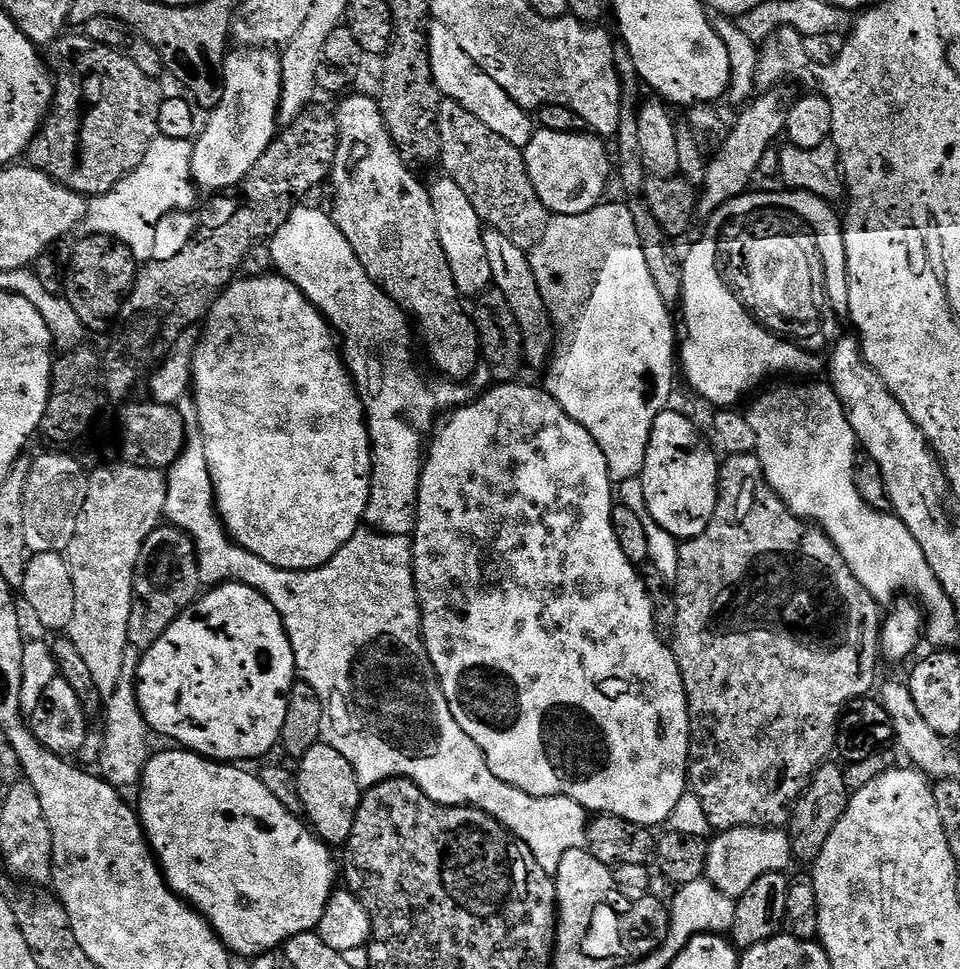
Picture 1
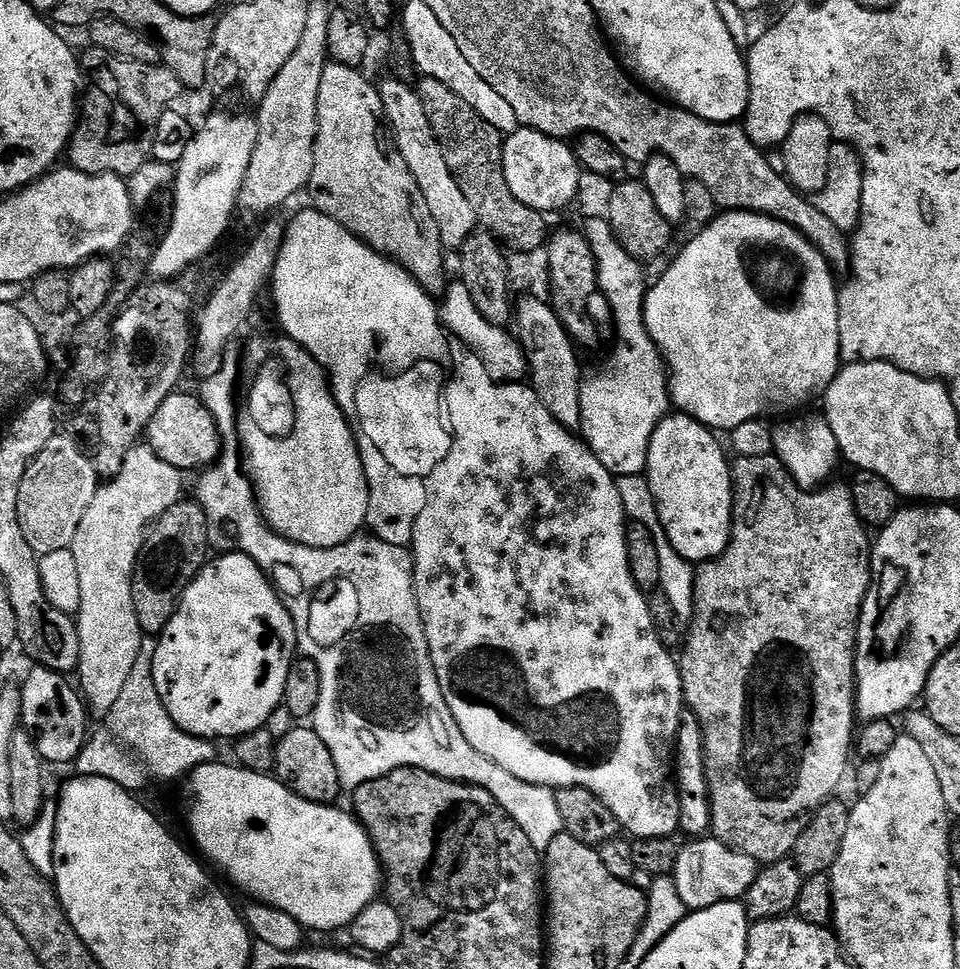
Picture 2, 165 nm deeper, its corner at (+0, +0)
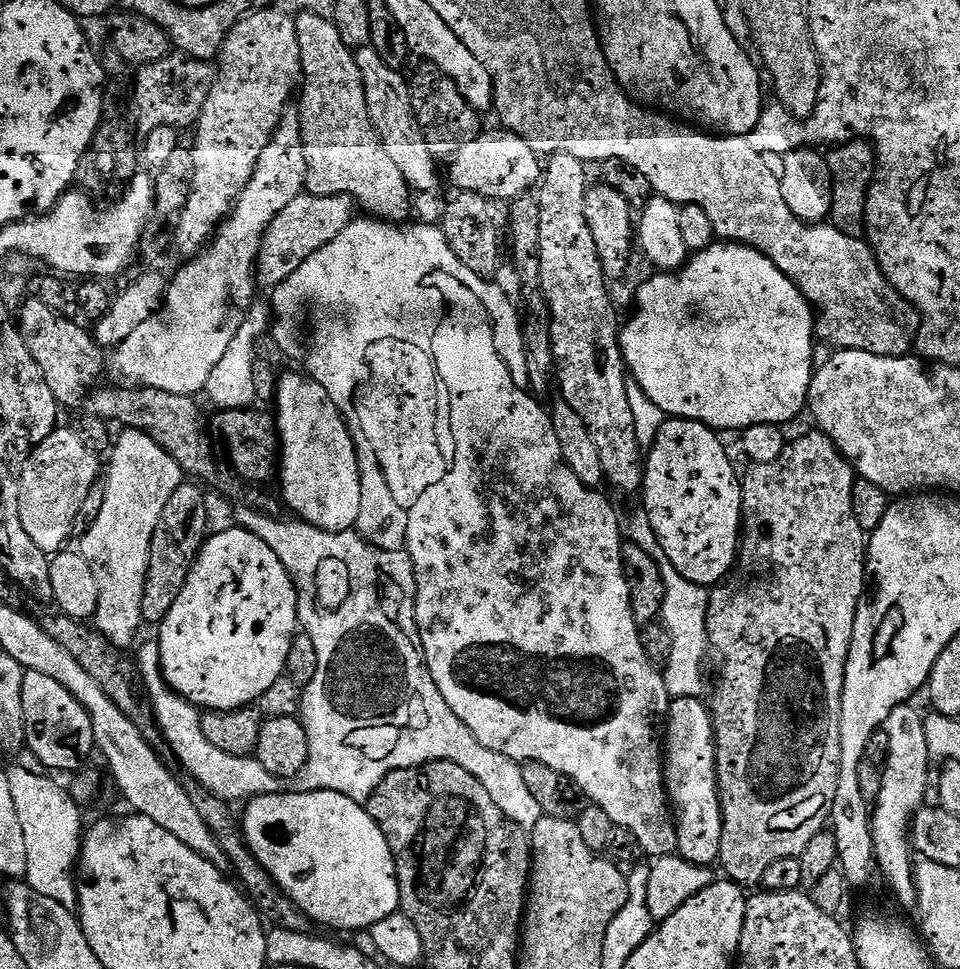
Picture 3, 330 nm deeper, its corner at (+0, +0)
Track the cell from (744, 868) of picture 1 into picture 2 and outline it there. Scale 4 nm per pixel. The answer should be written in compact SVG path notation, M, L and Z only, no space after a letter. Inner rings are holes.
M696 838L685 843L678 854L676 869L670 873L685 909L697 912L727 900L743 901L754 886L758 865L754 858L726 846L715 838Z

